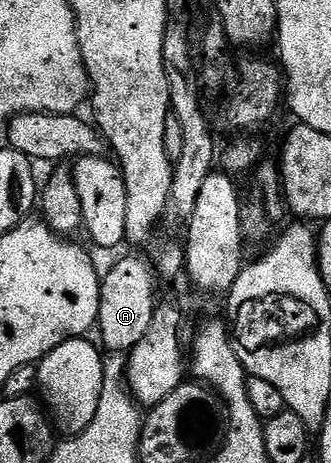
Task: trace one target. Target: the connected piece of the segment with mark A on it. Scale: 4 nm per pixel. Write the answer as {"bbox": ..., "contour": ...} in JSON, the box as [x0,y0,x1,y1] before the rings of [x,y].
{"bbox":[96,257,156,355],"contour":[[[126,257],[116,262],[107,273],[105,270],[101,278],[100,311],[96,326],[96,333],[102,336],[100,345],[103,350],[114,355],[126,355],[136,347],[136,343],[140,343],[140,339],[144,339],[156,308],[154,277],[156,273],[151,262],[149,265],[142,257]]]}

